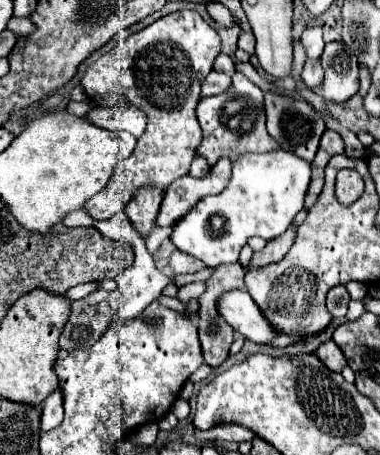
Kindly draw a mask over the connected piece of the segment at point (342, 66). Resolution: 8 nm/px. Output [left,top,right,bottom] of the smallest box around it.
[316,41,358,103]

